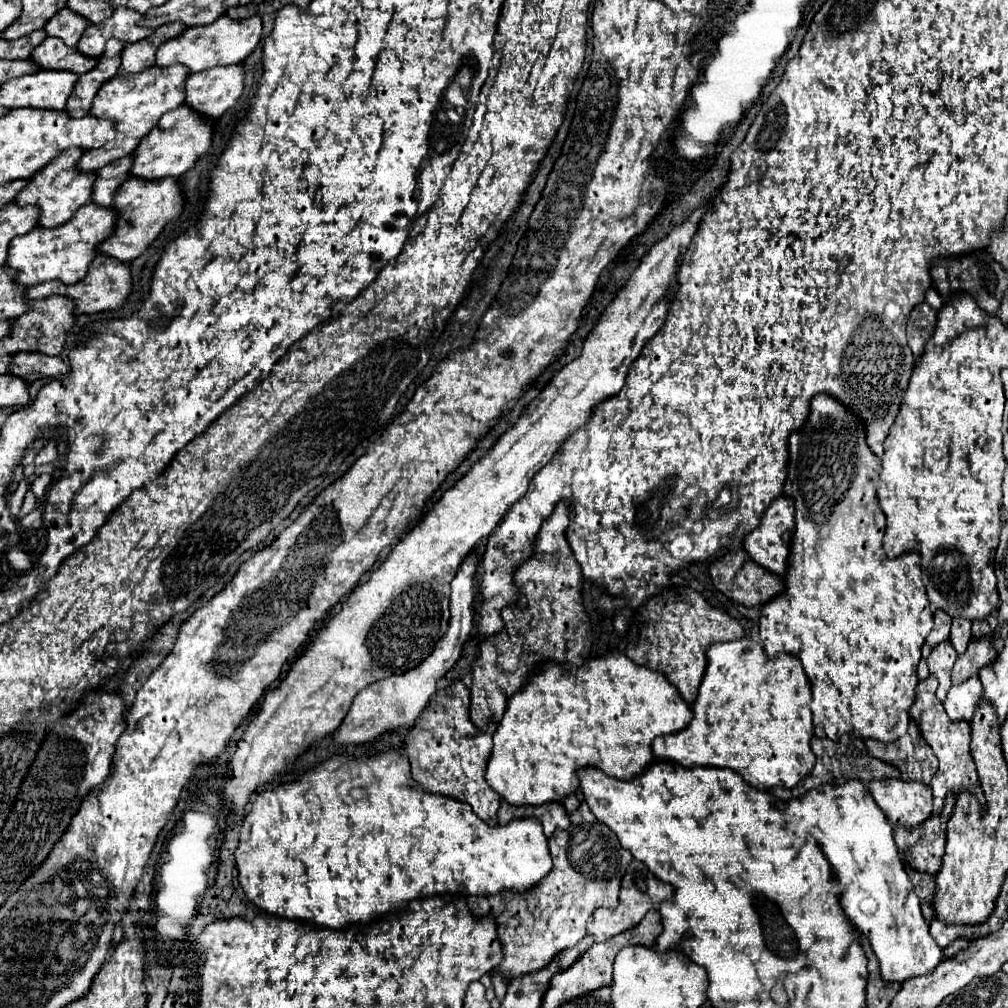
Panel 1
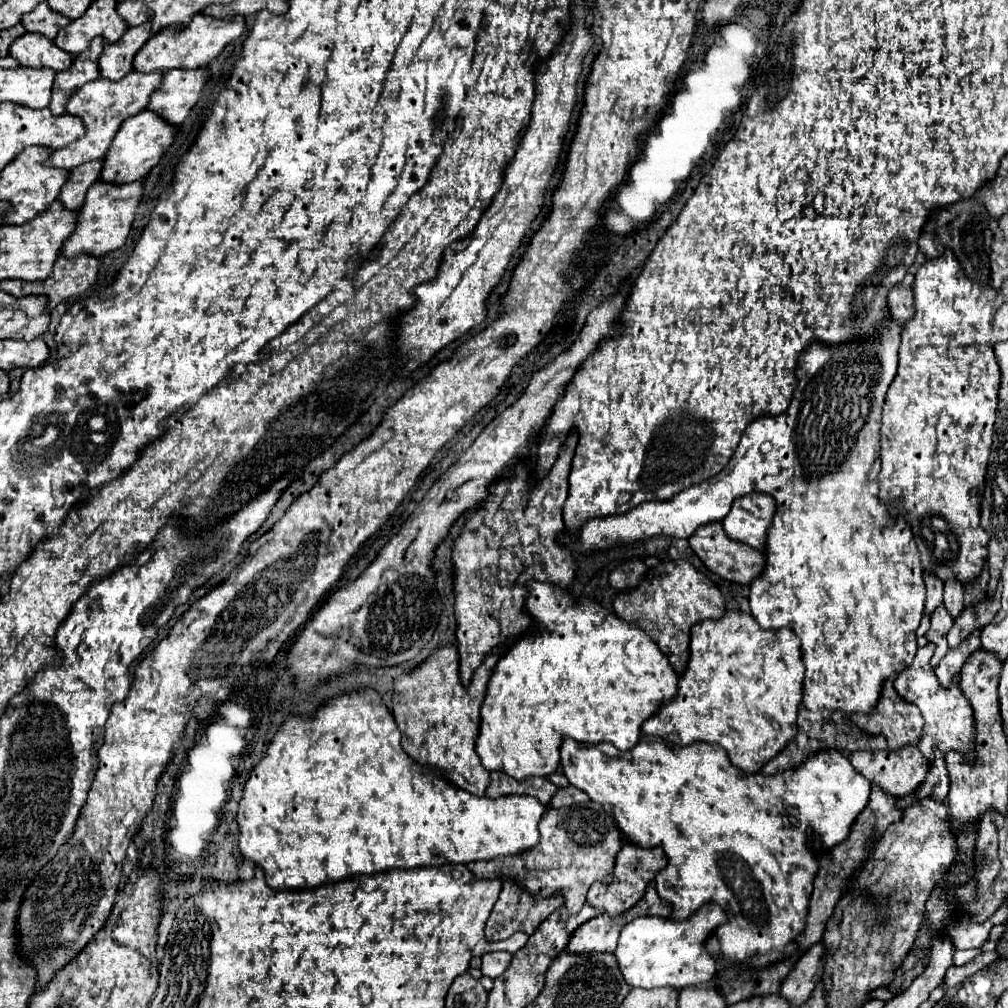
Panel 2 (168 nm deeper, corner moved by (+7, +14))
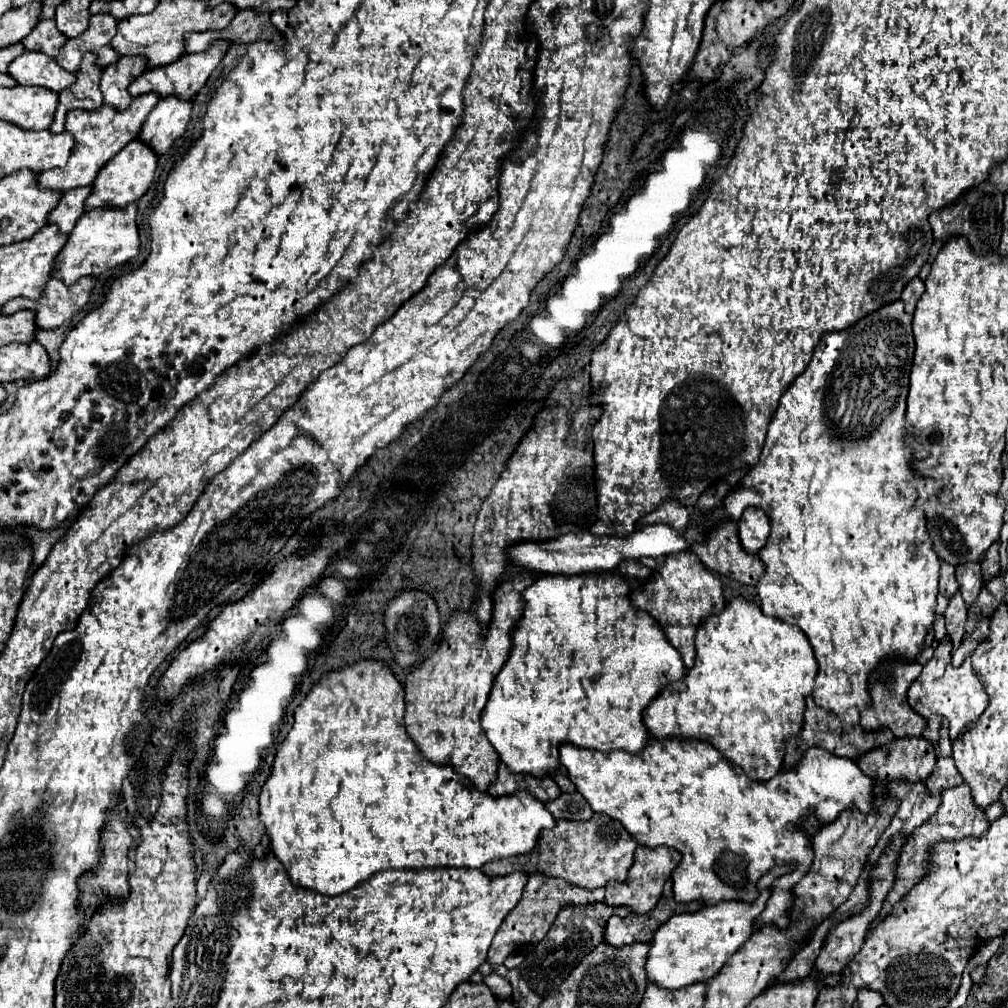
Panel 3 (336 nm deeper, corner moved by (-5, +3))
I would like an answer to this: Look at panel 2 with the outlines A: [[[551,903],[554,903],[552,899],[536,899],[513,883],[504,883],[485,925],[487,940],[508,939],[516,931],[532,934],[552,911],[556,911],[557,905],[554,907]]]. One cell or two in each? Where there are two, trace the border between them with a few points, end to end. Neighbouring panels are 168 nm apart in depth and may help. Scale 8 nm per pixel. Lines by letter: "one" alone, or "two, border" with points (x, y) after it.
A: one

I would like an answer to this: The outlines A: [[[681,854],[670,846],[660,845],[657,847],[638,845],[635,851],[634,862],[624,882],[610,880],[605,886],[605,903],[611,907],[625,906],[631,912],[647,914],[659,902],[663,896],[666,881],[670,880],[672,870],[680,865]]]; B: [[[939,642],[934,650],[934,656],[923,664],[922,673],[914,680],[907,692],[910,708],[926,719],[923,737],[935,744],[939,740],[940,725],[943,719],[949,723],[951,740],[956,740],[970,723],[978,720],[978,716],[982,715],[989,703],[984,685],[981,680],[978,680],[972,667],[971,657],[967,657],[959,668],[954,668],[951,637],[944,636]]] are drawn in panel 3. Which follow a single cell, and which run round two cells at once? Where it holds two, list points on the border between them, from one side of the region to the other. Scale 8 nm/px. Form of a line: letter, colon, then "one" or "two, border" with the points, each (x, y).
A: one
B: one

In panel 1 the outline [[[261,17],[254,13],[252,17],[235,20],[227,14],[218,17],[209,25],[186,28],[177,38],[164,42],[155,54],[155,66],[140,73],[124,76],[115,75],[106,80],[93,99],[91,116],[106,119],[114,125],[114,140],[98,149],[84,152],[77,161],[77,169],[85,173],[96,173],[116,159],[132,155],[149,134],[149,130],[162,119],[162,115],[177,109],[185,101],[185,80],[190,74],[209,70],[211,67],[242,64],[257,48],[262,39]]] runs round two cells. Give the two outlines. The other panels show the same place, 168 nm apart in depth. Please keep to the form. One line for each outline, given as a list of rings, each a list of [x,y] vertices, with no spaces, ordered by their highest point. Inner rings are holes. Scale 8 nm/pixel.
[[[254,13],[252,17],[235,20],[227,14],[218,17],[209,25],[199,25],[186,28],[177,38],[164,42],[155,54],[156,67],[170,67],[180,64],[187,67],[189,74],[200,73],[211,67],[242,64],[242,62],[257,48],[262,39],[261,17]]]
[[[175,64],[165,68],[148,67],[140,73],[115,75],[112,79],[106,80],[97,91],[89,113],[93,118],[106,119],[113,123],[114,140],[98,149],[84,152],[77,161],[77,169],[85,173],[96,173],[108,163],[132,155],[145,135],[149,134],[149,130],[162,119],[162,115],[184,104],[185,80],[189,75],[187,67]]]

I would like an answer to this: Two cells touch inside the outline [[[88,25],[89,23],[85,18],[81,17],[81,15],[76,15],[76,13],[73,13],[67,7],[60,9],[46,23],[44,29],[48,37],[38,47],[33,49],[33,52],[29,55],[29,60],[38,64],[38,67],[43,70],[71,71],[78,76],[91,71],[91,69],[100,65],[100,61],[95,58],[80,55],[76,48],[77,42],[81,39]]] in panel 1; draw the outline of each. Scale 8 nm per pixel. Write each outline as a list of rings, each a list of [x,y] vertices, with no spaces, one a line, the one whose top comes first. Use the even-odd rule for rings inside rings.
[[[65,7],[49,19],[44,29],[47,36],[62,39],[65,45],[76,48],[77,42],[81,39],[88,25],[89,23],[85,18],[76,15]]]
[[[49,36],[33,49],[29,60],[43,70],[71,71],[78,76],[100,65],[99,60],[80,55],[77,48],[65,45],[62,39]]]

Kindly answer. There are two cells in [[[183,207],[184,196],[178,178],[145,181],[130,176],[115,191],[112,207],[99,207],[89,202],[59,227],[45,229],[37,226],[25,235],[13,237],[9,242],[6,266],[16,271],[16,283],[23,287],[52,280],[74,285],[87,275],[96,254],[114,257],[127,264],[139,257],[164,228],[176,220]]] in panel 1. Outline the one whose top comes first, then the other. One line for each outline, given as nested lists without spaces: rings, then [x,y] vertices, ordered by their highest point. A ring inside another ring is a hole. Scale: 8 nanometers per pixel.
[[[130,176],[115,191],[112,209],[117,214],[113,233],[97,246],[97,254],[114,257],[129,263],[145,252],[164,228],[176,220],[184,209],[184,196],[178,178],[163,178],[145,181]]]
[[[92,202],[77,209],[67,223],[45,229],[35,229],[13,237],[9,242],[6,266],[16,271],[16,283],[23,287],[34,287],[43,282],[57,280],[65,285],[74,285],[87,275],[91,261],[97,254],[97,246],[113,233],[117,214],[112,207],[99,207]]]

